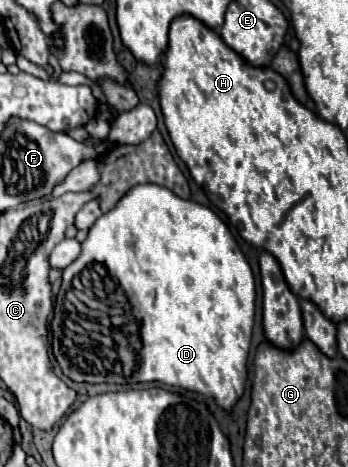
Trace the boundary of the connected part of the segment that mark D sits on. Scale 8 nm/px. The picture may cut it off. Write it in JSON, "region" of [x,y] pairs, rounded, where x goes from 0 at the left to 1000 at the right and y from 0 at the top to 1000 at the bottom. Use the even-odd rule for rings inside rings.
{"region":[[[399,394],[376,403],[342,433],[336,441],[296,458],[267,488],[256,493],[250,514],[239,518],[233,548],[198,565],[181,582],[181,608],[158,642],[158,681],[147,690],[152,707],[152,758],[181,792],[187,805],[198,805],[216,818],[256,818],[256,822],[284,822],[284,818],[313,818],[313,822],[411,822],[411,818],[468,818],[480,827],[509,827],[532,831],[549,839],[589,844],[612,852],[641,878],[664,878],[681,857],[704,839],[704,818],[710,818],[710,762],[716,762],[716,741],[721,741],[721,707],[727,707],[727,664],[733,664],[733,600],[721,570],[710,565],[698,540],[681,531],[681,518],[647,475],[601,445],[549,433],[549,428],[520,428],[503,420],[491,407],[451,398],[451,394]],[[319,711],[336,711],[336,737],[307,728],[302,719]]]}

